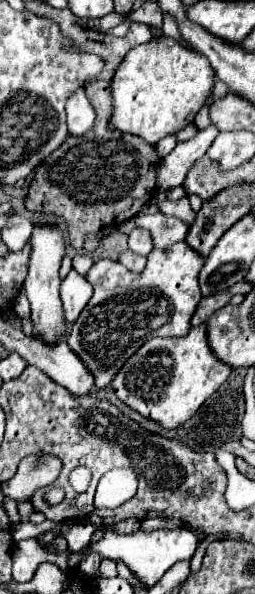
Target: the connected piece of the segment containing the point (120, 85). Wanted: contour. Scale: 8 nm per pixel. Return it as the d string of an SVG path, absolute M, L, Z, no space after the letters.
M161 38L161 40L151 40L147 44L141 44L123 58L121 66L113 74L113 82L111 82L113 114L109 118L109 128L121 134L139 136L151 146L155 146L161 138L183 130L187 124L195 120L197 112L205 102L205 96L213 90L213 84L215 84L215 72L211 66L207 66L205 56L183 48L171 38Z

